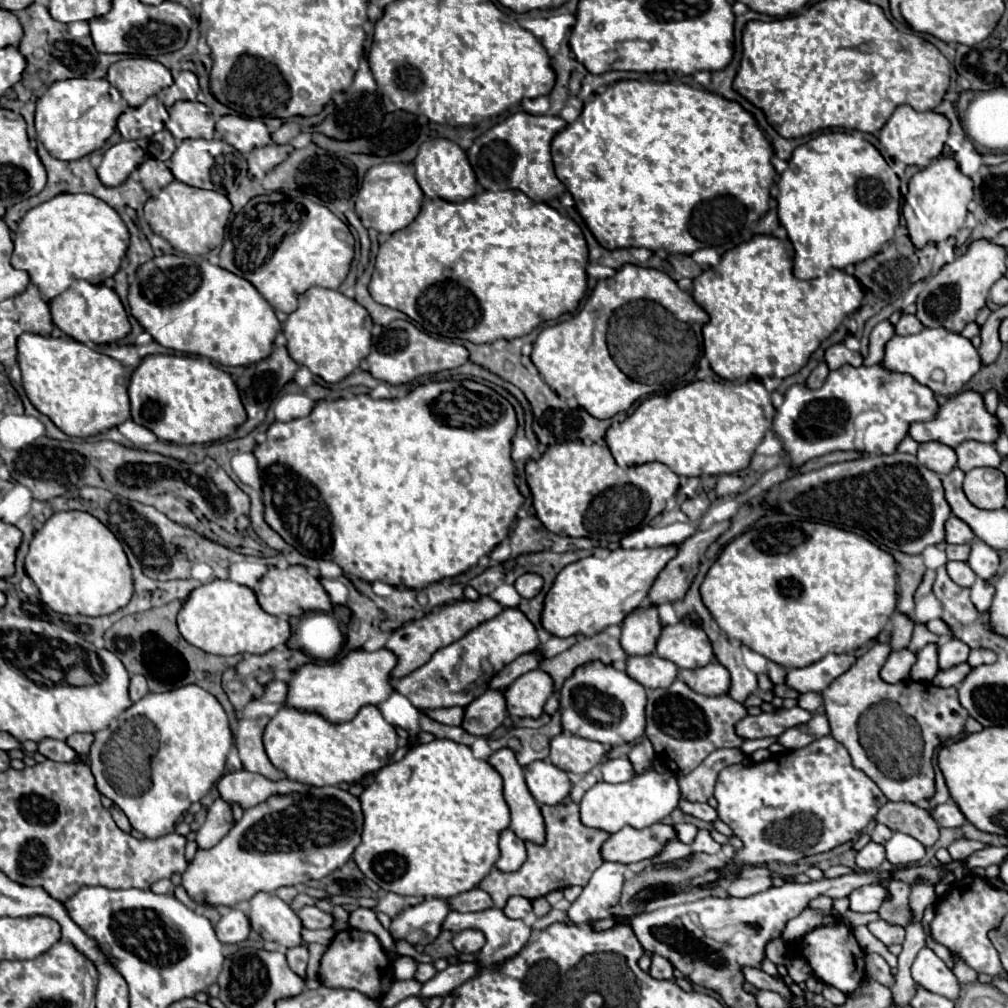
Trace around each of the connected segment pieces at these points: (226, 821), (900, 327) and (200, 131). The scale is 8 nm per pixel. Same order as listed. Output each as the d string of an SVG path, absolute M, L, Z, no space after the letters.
M215 799L207 811L207 819L203 827L197 831L197 845L199 849L209 849L217 845L233 827L231 805L223 799Z
M903 315L899 319L899 323L895 325L897 335L913 335L913 333L919 333L921 329L923 329L923 325L915 315Z
M177 101L173 107L169 107L169 121L165 127L179 141L189 137L213 139L215 119L193 101Z

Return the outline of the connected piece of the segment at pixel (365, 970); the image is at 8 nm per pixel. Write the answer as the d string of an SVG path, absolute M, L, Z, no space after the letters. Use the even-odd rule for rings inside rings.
M349 927L337 931L325 949L319 961L319 981L325 987L355 989L373 1001L379 1001L393 985L393 963L373 933Z

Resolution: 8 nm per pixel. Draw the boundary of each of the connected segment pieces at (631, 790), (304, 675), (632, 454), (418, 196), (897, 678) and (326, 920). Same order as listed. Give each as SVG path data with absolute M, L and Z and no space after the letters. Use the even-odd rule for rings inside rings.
M651 769L645 775L633 777L631 781L625 783L611 785L599 781L597 785L593 785L581 799L581 821L587 827L603 829L607 833L617 833L625 825L643 829L667 817L677 807L677 801L679 801L677 779L671 775L661 775Z
M385 647L377 651L353 649L341 661L331 665L329 663L301 665L295 671L295 677L287 683L289 685L287 705L301 711L317 711L331 723L351 721L363 705L379 705L395 691L391 675L395 665L397 665L395 653L391 653Z
M749 379L745 383L731 381L693 381L681 389L666 394L655 394L645 399L623 423L607 429L605 441L619 467L643 465L649 461L659 461L671 467L677 475L723 475L745 469L751 461L755 447L763 441L767 429L771 429L775 417L775 407L771 403L771 393L763 387L759 379Z
M381 163L367 171L359 197L357 197L357 215L363 225L369 229L377 229L379 233L395 233L407 227L419 213L423 201L423 191L415 181L415 173L411 165L403 163Z
M909 649L891 651L887 663L881 669L881 679L887 683L901 683L909 679L909 669L913 663L915 663L915 653L911 653Z
M315 905L313 907L303 907L297 911L297 917L301 919L303 927L307 929L327 929L331 927L333 923L333 915L329 913L323 913L321 909L317 909Z

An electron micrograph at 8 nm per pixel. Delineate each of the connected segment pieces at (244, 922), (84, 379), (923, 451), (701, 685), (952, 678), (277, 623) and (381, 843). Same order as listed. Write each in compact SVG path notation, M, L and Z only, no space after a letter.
M227 909L215 925L215 933L221 943L241 943L249 937L249 929L249 919L241 909Z
M23 333L17 339L17 363L21 369L21 385L33 407L69 437L91 437L131 417L127 393L131 375L109 355L97 353L69 337Z
M927 441L927 443L919 443L919 451L917 451L917 459L921 465L925 465L927 469L935 471L935 473L949 473L955 465L957 465L957 455L951 447L937 443L937 441Z
M711 661L703 669L681 669L679 675L701 695L723 695L729 691L729 671L719 661Z
M961 663L961 665L955 665L951 669L941 669L935 679L931 681L935 687L957 687L965 675L971 671L971 667L967 663Z
M215 579L193 589L177 615L177 627L187 643L213 655L267 653L277 645L285 645L291 635L287 619L265 613L249 587L229 579Z
M449 739L417 745L401 761L379 769L375 781L359 795L359 801L363 809L363 833L353 859L367 879L397 895L447 899L473 889L495 865L499 857L499 833L509 825L501 775L487 761L473 757L467 745Z

